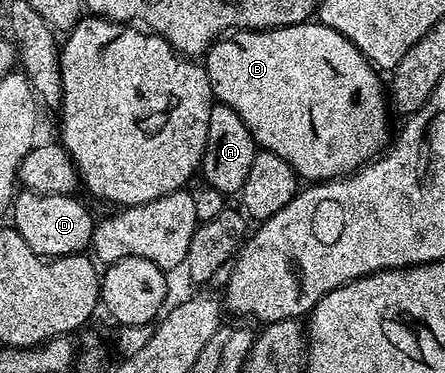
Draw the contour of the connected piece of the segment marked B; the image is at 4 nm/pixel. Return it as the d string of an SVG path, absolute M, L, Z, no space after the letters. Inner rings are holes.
M318 20L299 22L296 26L278 26L276 30L236 30L228 33L207 49L205 69L209 76L214 101L233 108L233 112L237 112L237 116L241 116L241 120L245 120L245 128L249 128L249 132L255 137L256 147L271 150L277 156L281 156L281 160L285 160L285 164L289 164L295 169L295 173L300 179L308 178L306 180L308 183L318 184L330 182L332 178L345 178L359 167L366 166L368 162L380 157L389 145L389 134L387 138L389 98L385 93L384 79L383 82L379 79L380 71L368 62L367 57L349 39L341 36L341 32L324 26Z

